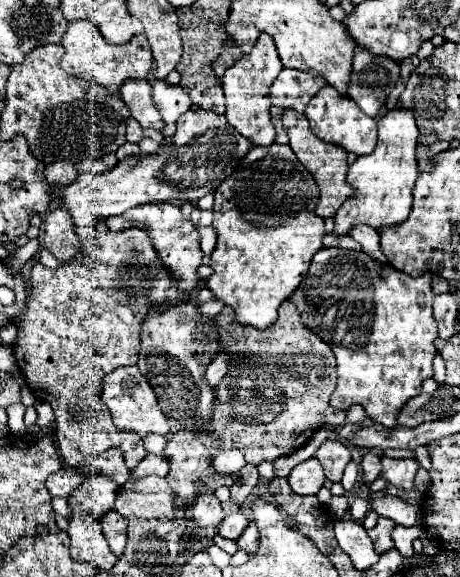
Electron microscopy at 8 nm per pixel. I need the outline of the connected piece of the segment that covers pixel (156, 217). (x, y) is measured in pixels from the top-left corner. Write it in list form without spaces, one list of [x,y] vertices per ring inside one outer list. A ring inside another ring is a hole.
[[[153,203],[153,205],[141,205],[127,210],[121,215],[113,216],[107,219],[107,227],[111,231],[123,231],[128,228],[145,229],[149,233],[149,239],[161,259],[161,263],[167,267],[169,275],[177,279],[177,287],[181,293],[189,295],[195,285],[199,283],[197,267],[201,265],[203,251],[199,247],[199,233],[197,227],[191,225],[191,221],[185,221],[181,215],[181,209],[169,203]]]

